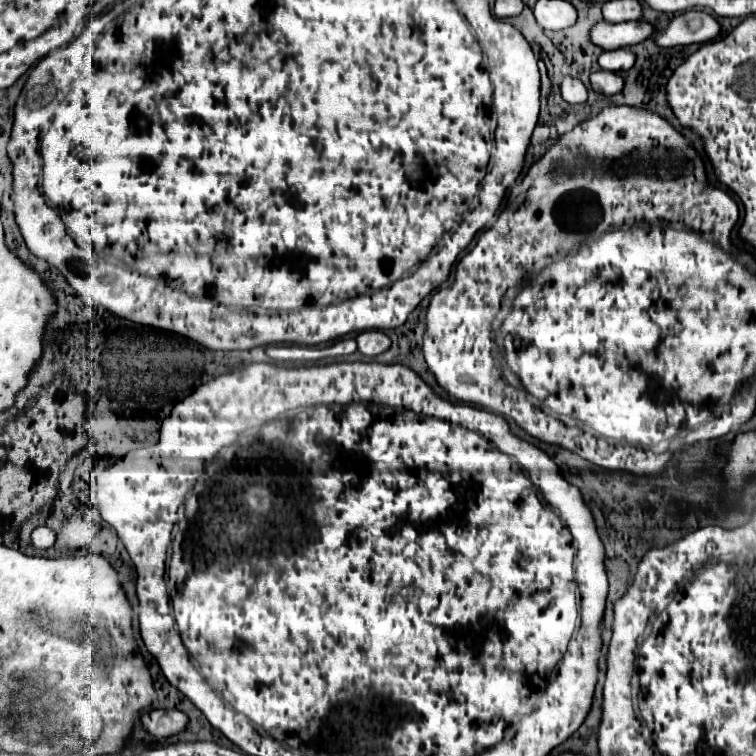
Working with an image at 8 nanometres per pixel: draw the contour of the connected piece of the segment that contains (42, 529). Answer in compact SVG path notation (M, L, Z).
M38 526L32 532L32 544L36 548L40 548L40 550L50 548L54 544L54 540L56 540L56 532L52 528L48 528L48 526Z

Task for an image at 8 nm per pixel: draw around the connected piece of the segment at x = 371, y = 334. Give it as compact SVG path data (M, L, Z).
M380 330L362 332L356 340L358 340L358 350L364 356L378 356L390 348L390 338Z

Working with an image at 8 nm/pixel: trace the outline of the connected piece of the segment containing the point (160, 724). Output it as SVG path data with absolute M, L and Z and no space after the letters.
M150 710L142 714L144 728L158 738L180 734L188 728L188 716L178 710Z

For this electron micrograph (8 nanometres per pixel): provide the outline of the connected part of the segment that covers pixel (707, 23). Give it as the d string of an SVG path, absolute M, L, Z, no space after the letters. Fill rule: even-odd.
M688 10L684 16L676 16L668 28L656 36L658 46L688 46L688 44L704 44L714 40L720 34L720 24L714 16L704 10Z

